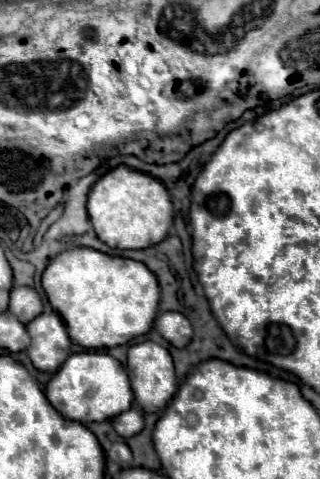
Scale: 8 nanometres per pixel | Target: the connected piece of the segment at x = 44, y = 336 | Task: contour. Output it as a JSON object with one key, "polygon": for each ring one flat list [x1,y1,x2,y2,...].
{"polygon":[[56,312,40,314,34,322,26,324,26,328,32,338,28,356,34,368,42,372,56,372,70,356,70,336,62,318]]}

